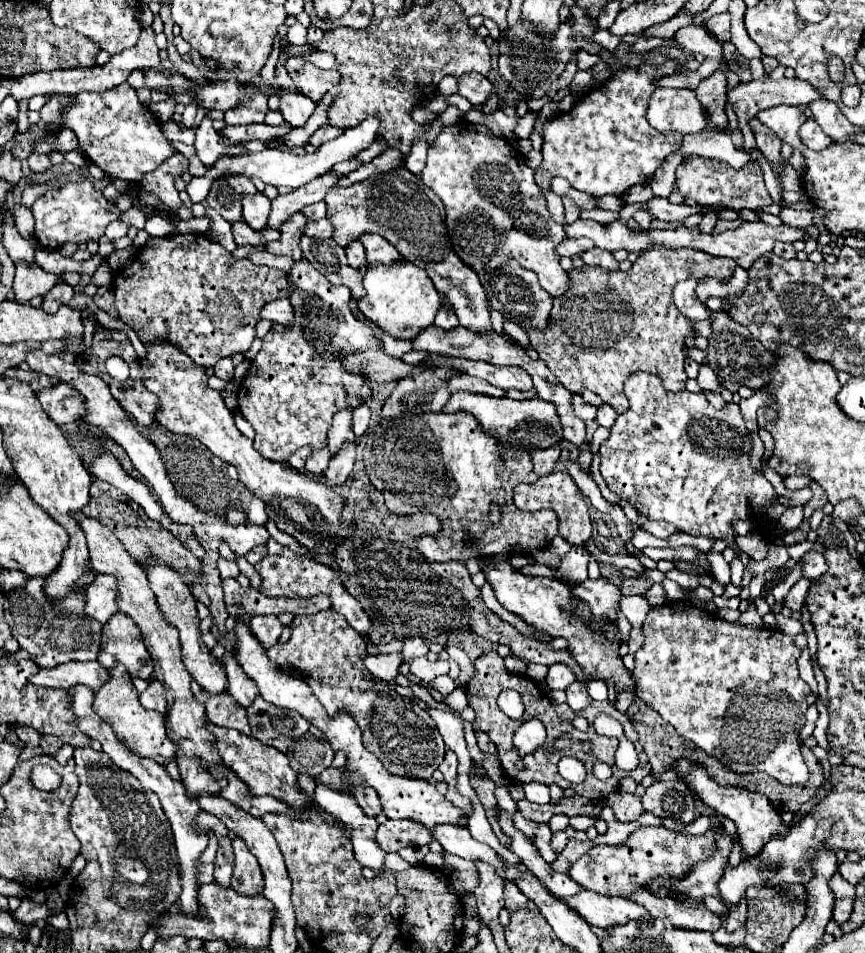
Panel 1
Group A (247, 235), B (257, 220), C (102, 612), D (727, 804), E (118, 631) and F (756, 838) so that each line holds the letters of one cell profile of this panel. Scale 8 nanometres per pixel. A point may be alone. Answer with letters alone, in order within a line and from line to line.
A
B
C
D F
E

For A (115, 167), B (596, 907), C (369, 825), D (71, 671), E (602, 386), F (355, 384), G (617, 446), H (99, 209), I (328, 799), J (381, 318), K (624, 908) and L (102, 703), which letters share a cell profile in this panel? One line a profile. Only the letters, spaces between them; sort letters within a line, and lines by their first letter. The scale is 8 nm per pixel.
A
B K
C I
D
E
F
G
H
J
L

